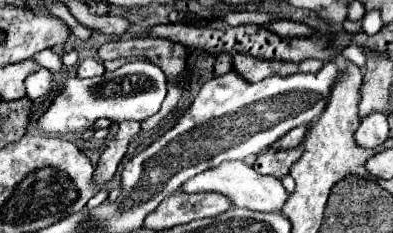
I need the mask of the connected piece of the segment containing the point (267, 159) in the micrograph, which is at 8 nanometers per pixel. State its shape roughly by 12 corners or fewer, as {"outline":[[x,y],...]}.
{"outline":[[302,148],[268,150],[254,162],[258,174],[282,178]]}

